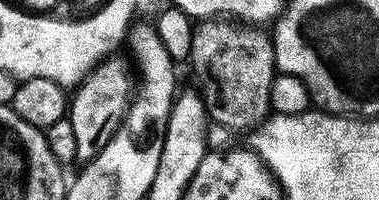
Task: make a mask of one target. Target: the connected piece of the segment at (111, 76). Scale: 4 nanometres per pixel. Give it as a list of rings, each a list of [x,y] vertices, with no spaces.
[[[111,55],[92,69],[86,79],[77,85],[75,92],[78,93],[75,96],[73,93],[69,101],[68,118],[72,122],[72,131],[76,134],[76,154],[79,161],[96,159],[112,144],[116,130],[130,111],[132,97],[136,92],[136,72],[129,59],[126,61],[118,55]]]

